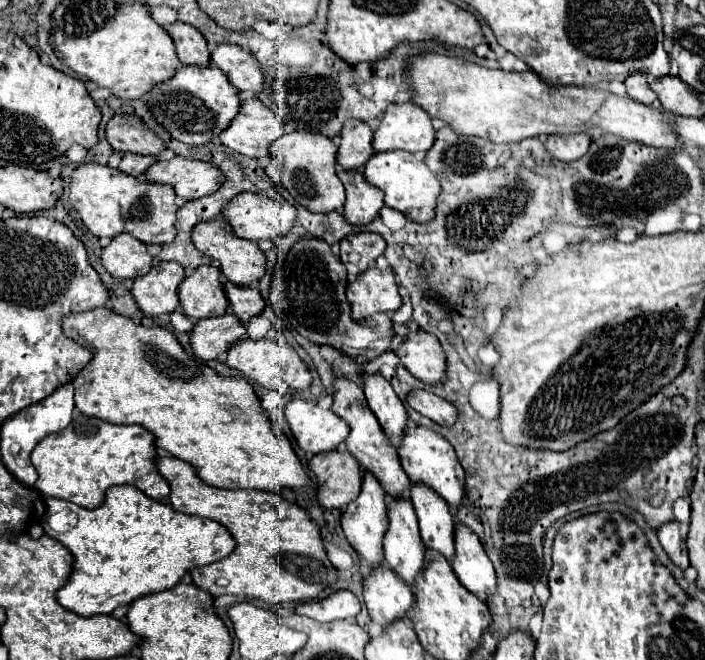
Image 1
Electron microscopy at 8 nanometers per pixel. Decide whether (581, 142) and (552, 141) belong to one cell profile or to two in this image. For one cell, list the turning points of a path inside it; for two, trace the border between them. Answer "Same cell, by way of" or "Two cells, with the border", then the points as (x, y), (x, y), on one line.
Same cell, by way of (583, 147), (556, 148)

